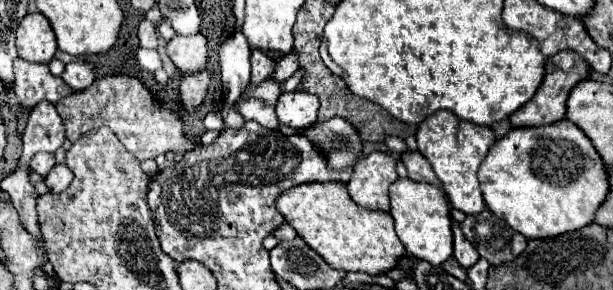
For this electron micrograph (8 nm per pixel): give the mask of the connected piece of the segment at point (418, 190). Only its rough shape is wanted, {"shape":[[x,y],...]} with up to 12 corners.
{"shape":[[398,178],[390,214],[406,252],[434,266],[452,256],[446,196]]}

